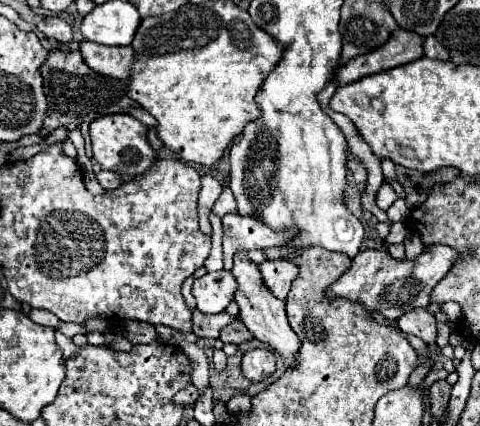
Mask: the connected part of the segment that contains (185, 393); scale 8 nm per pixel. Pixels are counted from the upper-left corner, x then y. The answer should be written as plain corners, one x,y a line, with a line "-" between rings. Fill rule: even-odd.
188,384
186,388
182,388
178,394
174,394
174,400
178,402
178,404
182,404
182,406
194,406
194,402
198,400
198,390
196,390
196,386
194,384

